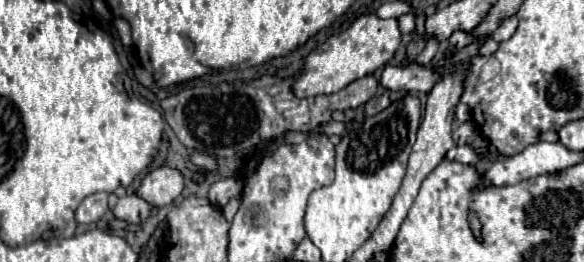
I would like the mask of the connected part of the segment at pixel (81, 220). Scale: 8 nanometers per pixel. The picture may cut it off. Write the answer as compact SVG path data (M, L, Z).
M96 192L82 200L76 210L78 224L96 224L108 212L108 192Z

